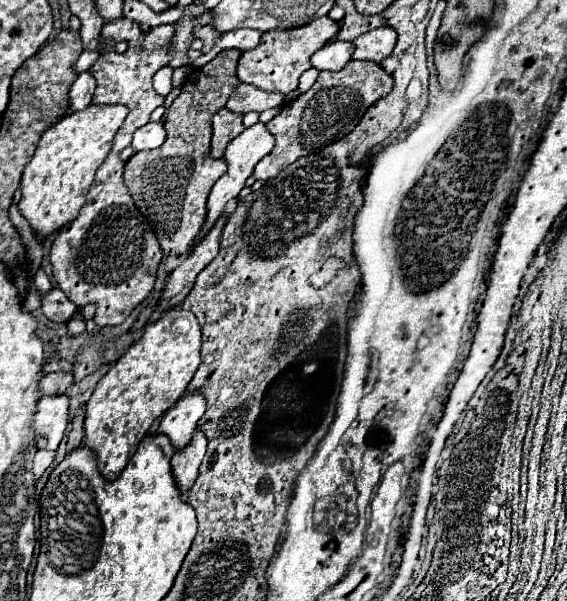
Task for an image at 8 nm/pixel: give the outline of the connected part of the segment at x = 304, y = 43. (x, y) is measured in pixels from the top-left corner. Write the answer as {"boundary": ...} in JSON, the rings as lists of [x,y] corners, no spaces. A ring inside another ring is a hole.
{"boundary":[[[321,17],[321,19],[315,19],[315,21],[295,27],[295,29],[263,33],[259,47],[241,55],[239,67],[237,67],[237,77],[243,83],[251,83],[259,89],[277,91],[281,95],[287,95],[289,91],[293,91],[299,85],[301,73],[311,69],[311,61],[309,61],[311,55],[317,49],[321,49],[325,43],[335,39],[337,31],[339,31],[339,25],[335,21],[331,21],[329,17]]]}

